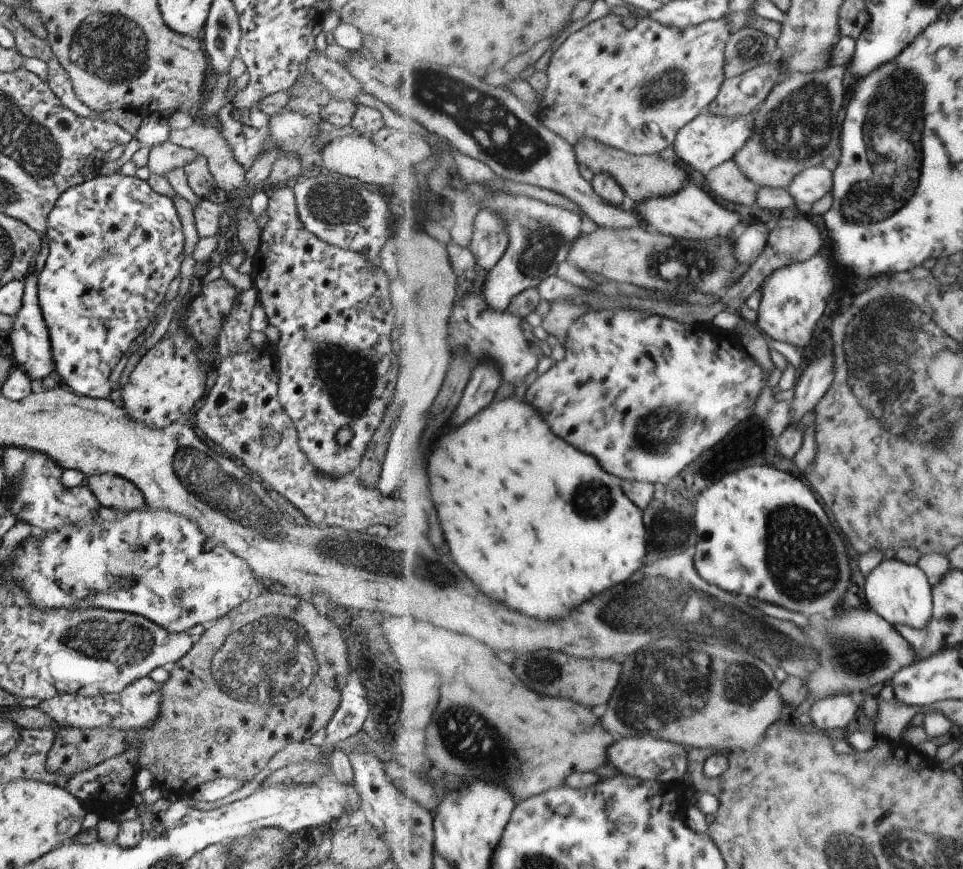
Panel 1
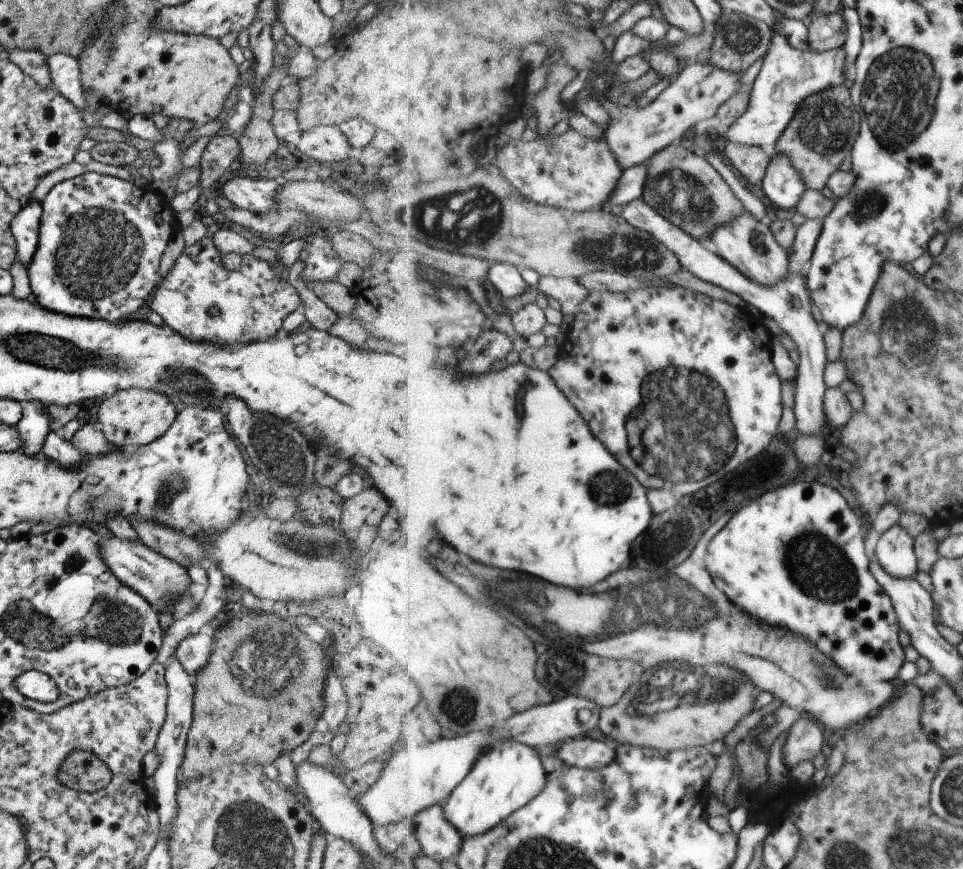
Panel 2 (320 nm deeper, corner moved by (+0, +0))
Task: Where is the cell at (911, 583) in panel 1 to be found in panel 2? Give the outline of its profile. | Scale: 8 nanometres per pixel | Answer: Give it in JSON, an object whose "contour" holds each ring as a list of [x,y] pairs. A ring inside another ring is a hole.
{"contour":[[[897,523],[880,536],[875,554],[883,568],[893,576],[914,579],[919,570],[915,545],[915,538],[911,538],[909,532]]]}

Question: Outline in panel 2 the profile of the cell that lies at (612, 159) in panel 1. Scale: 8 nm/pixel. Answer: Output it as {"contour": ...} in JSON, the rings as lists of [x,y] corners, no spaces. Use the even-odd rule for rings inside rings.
{"contour":[[[681,142],[665,147],[651,158],[643,198],[694,239],[709,245],[709,238],[721,225],[746,212],[745,204],[735,197],[717,168],[713,168],[703,154],[689,150]]]}

